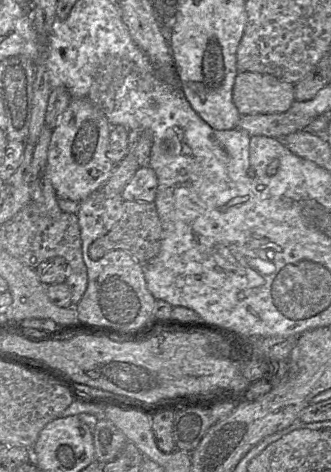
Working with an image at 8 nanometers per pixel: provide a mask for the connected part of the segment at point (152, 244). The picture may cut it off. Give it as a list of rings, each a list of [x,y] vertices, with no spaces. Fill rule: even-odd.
[[[124,200],[122,215],[117,223],[104,236],[96,239],[89,248],[93,260],[99,260],[112,250],[123,250],[136,261],[146,263],[154,258],[161,246],[162,226],[156,206],[153,202],[137,202]]]

